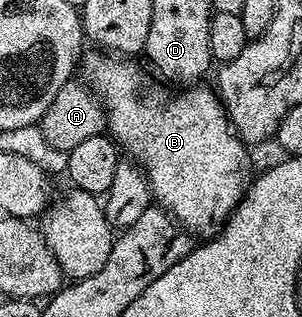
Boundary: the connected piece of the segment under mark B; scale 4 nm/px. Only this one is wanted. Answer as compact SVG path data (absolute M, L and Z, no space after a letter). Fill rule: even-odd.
M87 51L81 57L82 80L103 105L103 112L107 114L106 132L146 175L154 204L170 213L192 238L216 237L231 218L231 213L243 202L253 180L248 146L235 134L235 128L227 120L218 92L211 87L206 89L203 83L195 83L184 88L187 90L183 97L139 97L143 89L143 73L131 62L134 60L106 51L91 52L95 53Z

